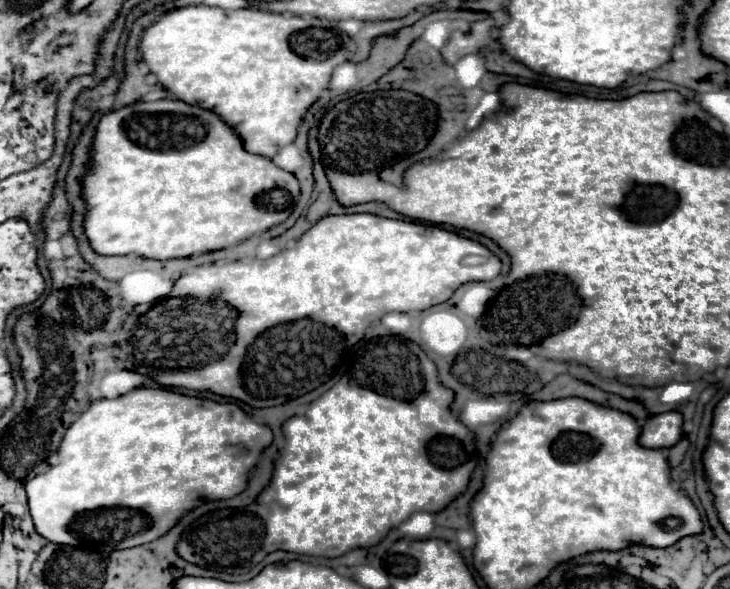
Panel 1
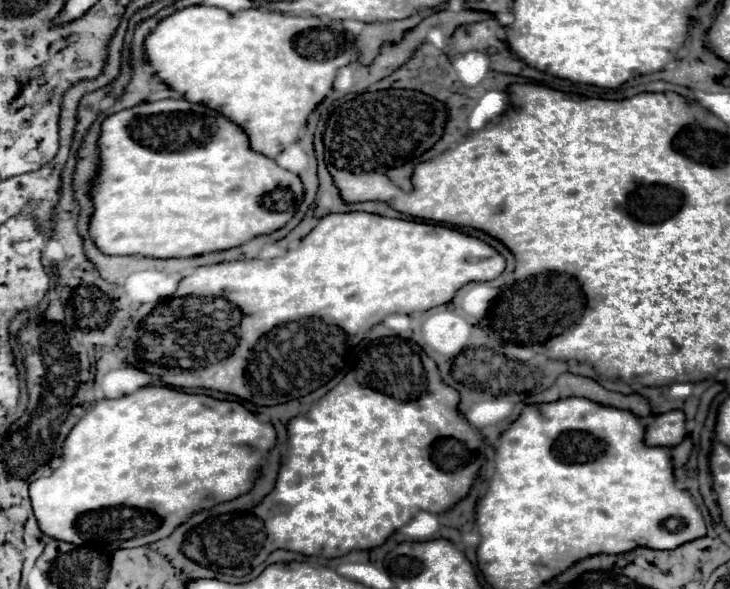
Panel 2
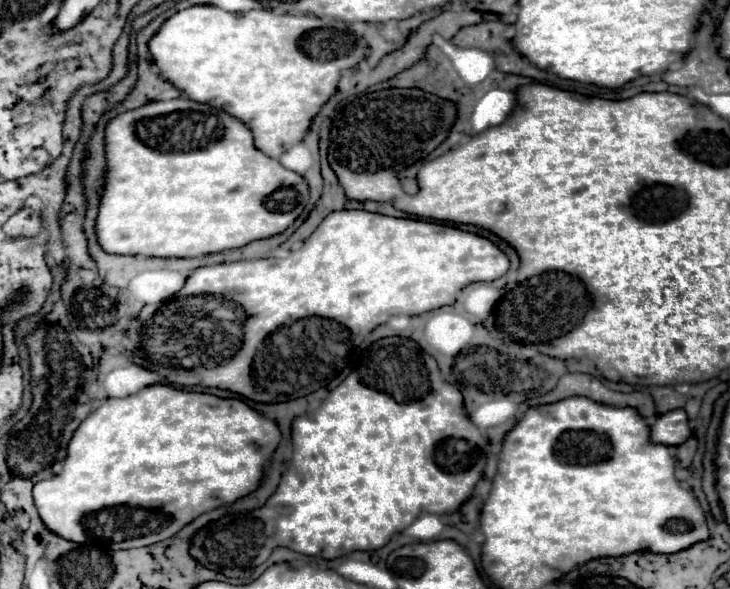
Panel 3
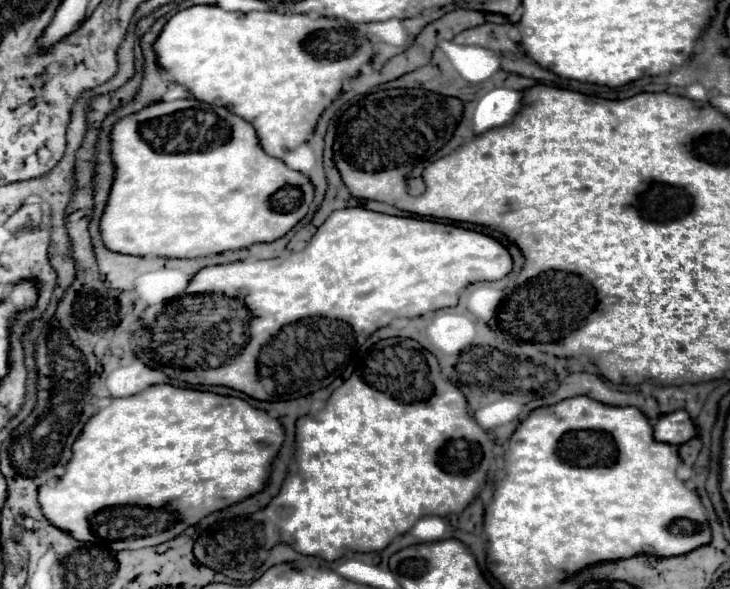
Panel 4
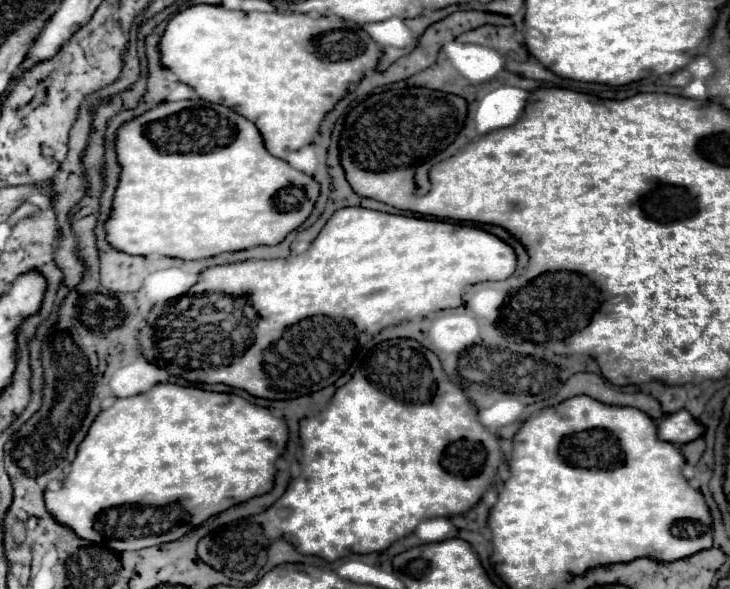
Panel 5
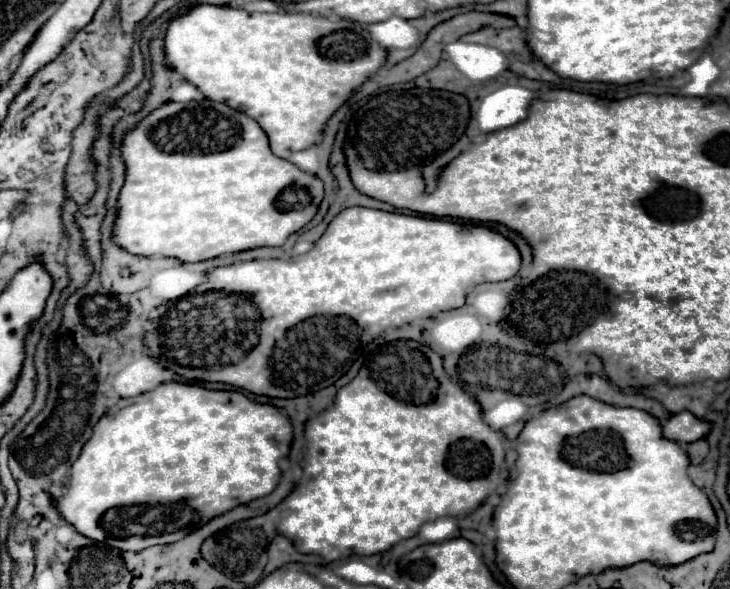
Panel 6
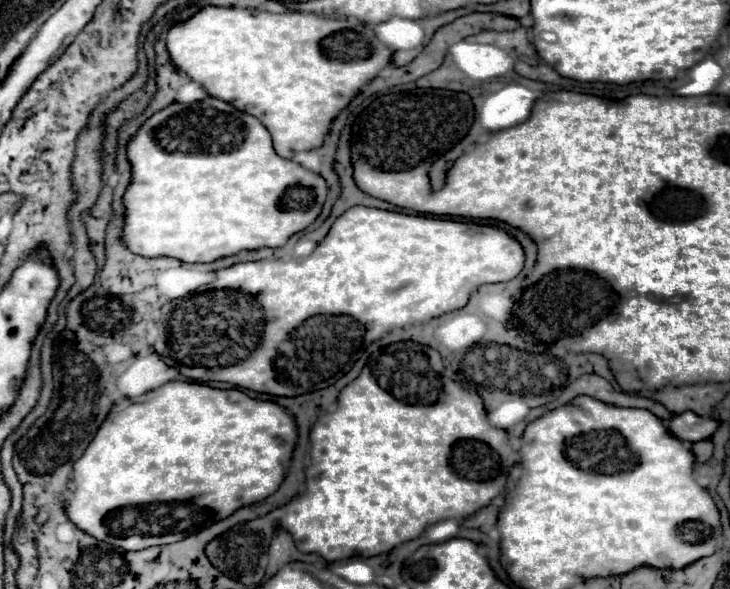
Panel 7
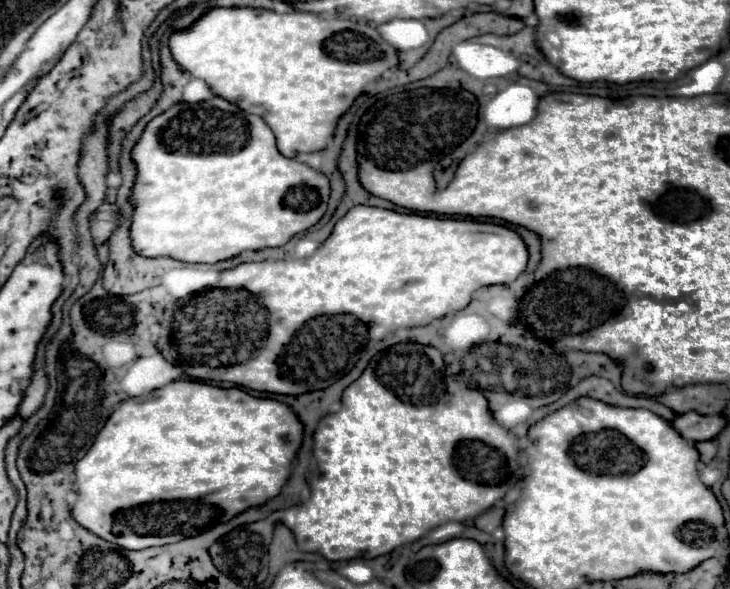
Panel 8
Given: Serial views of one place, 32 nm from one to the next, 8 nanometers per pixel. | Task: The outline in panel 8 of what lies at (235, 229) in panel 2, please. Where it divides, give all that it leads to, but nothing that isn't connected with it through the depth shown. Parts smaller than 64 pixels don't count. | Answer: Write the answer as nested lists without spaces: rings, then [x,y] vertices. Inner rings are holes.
[[[218,96],[198,102],[198,104],[180,102],[180,104],[170,106],[166,112],[154,116],[146,124],[140,140],[134,144],[132,160],[136,164],[136,180],[134,180],[134,186],[130,192],[130,204],[132,204],[130,240],[132,240],[132,250],[136,254],[148,256],[148,258],[170,256],[170,258],[176,258],[182,262],[220,262],[220,260],[228,260],[232,256],[238,256],[244,250],[262,250],[262,248],[284,246],[294,234],[308,230],[324,216],[326,206],[328,206],[328,198],[330,198],[330,182],[324,174],[308,168],[302,162],[284,158],[276,148],[276,140],[274,140],[272,130],[268,128],[268,124],[260,116],[246,114],[238,106],[234,106],[232,102],[226,102]]]

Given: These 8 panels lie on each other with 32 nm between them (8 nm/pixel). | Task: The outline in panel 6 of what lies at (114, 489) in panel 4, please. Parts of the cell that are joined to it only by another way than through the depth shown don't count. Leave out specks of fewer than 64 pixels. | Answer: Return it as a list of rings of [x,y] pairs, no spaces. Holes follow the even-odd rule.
[[[166,382],[156,386],[150,392],[144,392],[140,396],[134,398],[122,398],[118,400],[112,408],[108,408],[108,412],[96,422],[96,428],[92,428],[92,436],[88,440],[88,444],[84,444],[78,460],[72,464],[72,474],[68,480],[68,490],[60,496],[50,494],[50,504],[58,510],[58,514],[76,528],[78,534],[94,540],[94,542],[102,542],[110,548],[118,548],[118,550],[144,550],[148,546],[156,546],[156,544],[170,544],[170,542],[178,542],[182,540],[186,534],[190,534],[188,530],[196,530],[198,526],[206,524],[210,518],[220,516],[240,504],[248,504],[250,500],[262,498],[266,494],[270,494],[278,480],[280,480],[280,468],[278,468],[278,458],[286,458],[288,450],[290,450],[290,442],[292,442],[292,426],[290,420],[278,412],[278,408],[270,406],[270,404],[256,404],[250,402],[244,394],[240,392],[216,392],[216,390],[206,390],[202,386],[196,384],[180,384],[180,382]],[[116,508],[114,520],[106,520],[106,510]]]

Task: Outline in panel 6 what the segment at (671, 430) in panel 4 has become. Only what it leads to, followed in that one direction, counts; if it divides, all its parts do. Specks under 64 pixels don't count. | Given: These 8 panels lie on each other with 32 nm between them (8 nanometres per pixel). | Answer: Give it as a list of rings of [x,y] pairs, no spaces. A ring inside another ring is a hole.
[[[688,410],[672,414],[662,424],[662,436],[668,438],[668,440],[674,440],[678,444],[690,444],[694,440],[700,440],[708,434],[708,430],[710,430],[710,424],[698,420]]]

